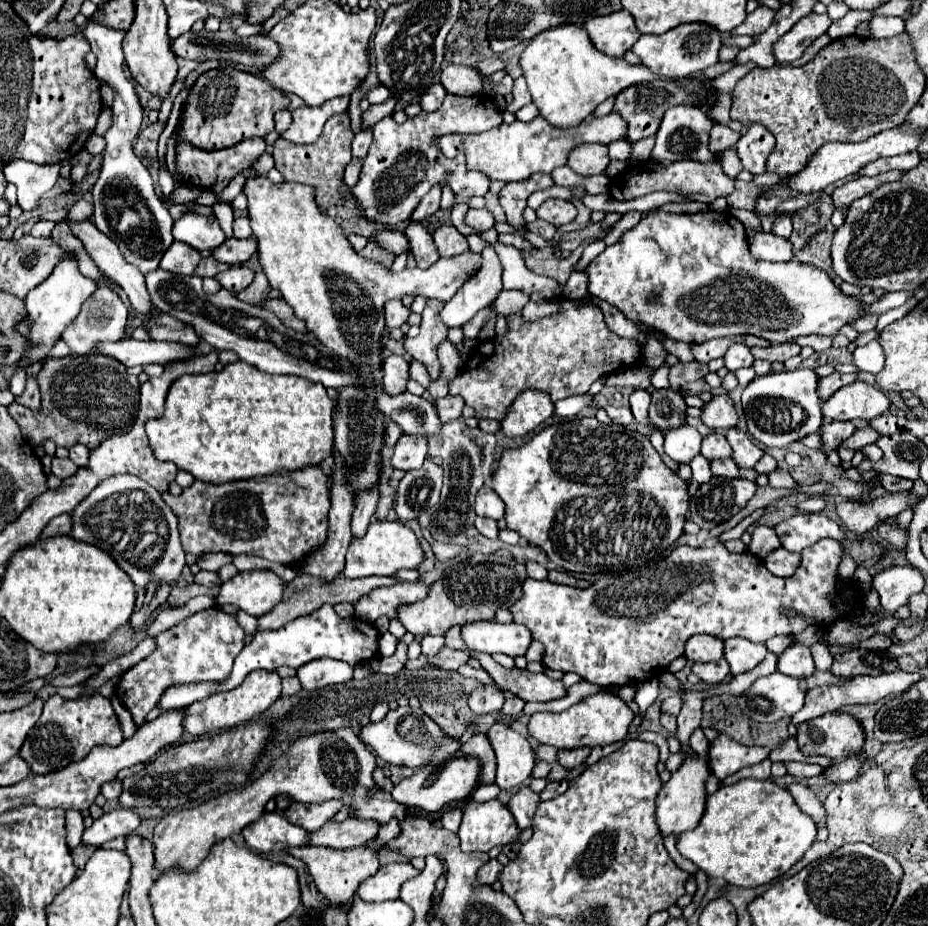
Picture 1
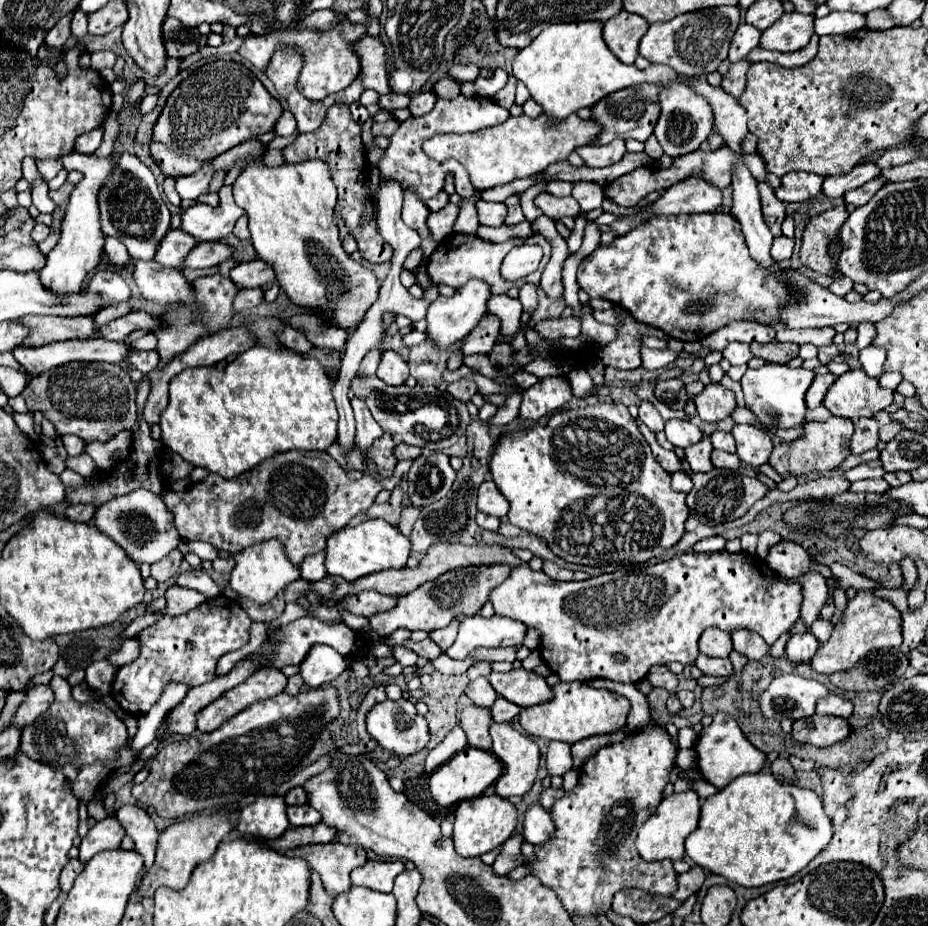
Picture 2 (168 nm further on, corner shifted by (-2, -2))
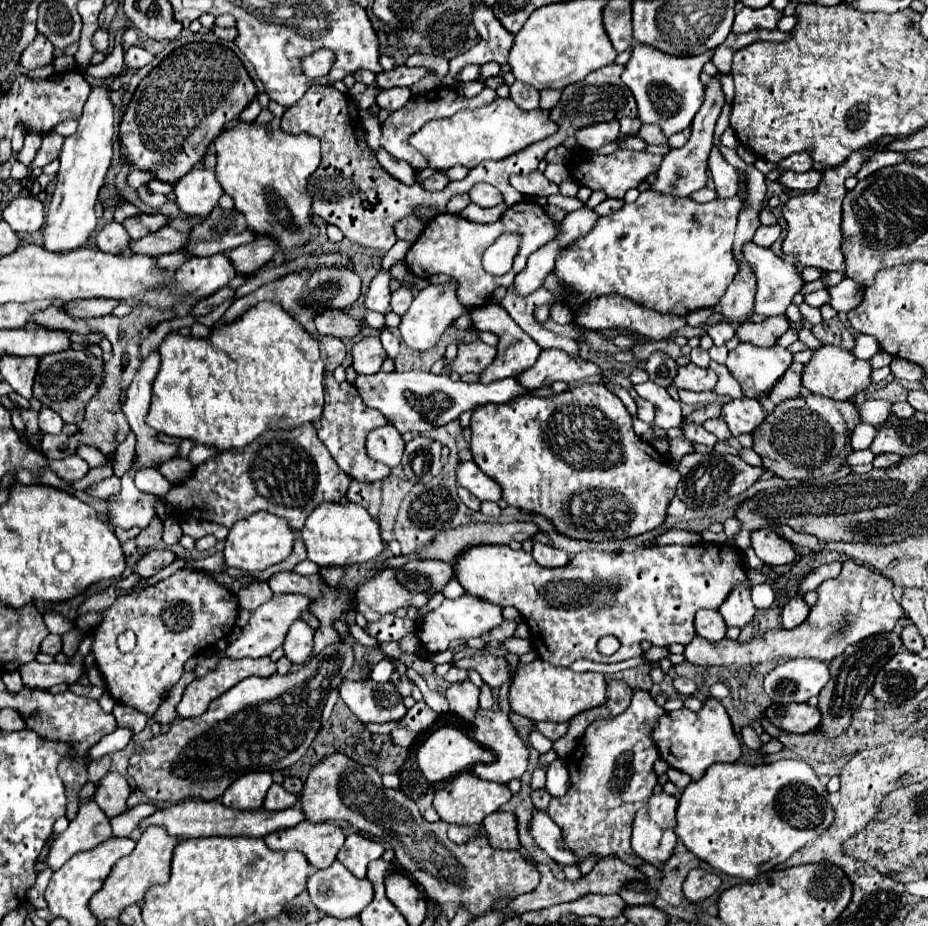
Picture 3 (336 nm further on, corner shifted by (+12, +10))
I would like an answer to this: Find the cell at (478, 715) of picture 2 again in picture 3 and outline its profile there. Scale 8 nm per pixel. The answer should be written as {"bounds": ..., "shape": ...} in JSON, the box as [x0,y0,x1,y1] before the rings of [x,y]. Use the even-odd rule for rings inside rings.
{"bounds":[446,681,480,721],"shape":[[[472,681],[454,683],[446,689],[446,699],[450,703],[450,711],[462,717],[464,721],[472,721],[478,711],[478,693],[480,689]]]}

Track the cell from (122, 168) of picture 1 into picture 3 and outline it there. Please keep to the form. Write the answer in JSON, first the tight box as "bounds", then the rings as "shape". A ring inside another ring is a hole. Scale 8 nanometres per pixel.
{"bounds":[100,183,128,209],"shape":[[[114,183],[102,185],[102,189],[100,189],[100,201],[102,201],[102,207],[104,207],[104,209],[106,209],[106,207],[114,209],[114,207],[118,207],[118,205],[128,203],[128,199],[116,189]]]}

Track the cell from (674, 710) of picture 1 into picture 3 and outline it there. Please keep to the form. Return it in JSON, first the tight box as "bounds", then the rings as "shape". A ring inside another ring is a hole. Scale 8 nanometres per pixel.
{"bounds":[674,677,696,697],"shape":[[[674,677],[674,689],[676,689],[680,695],[684,695],[684,697],[696,693],[696,685],[694,685],[690,679],[686,679],[686,677]]]}

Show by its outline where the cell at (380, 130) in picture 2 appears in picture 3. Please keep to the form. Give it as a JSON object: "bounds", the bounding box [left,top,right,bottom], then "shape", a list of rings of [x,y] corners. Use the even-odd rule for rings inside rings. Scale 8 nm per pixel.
{"bounds":[376,87,412,113],"shape":[[[394,87],[390,91],[380,91],[376,95],[376,103],[380,105],[380,109],[386,109],[386,111],[394,113],[400,107],[404,107],[410,97],[412,97],[410,87]]]}

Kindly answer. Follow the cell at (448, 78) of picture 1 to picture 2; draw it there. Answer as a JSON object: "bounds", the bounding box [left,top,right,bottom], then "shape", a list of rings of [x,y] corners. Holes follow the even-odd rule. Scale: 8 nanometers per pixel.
{"bounds":[432,77,460,99],"shape":[[[442,77],[434,87],[432,91],[436,93],[436,97],[440,99],[454,99],[456,95],[460,95],[460,83],[450,79],[450,77]]]}

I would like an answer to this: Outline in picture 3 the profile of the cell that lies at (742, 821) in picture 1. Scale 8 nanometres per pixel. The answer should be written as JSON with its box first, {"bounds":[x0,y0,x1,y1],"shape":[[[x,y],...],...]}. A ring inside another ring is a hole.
{"bounds":[676,759,834,879],"shape":[[[782,759],[770,765],[742,765],[742,763],[714,763],[702,779],[692,781],[678,799],[676,837],[698,859],[710,863],[726,875],[752,879],[760,873],[784,863],[792,853],[808,841],[820,837],[832,823],[834,811],[828,805],[828,793],[812,767],[798,759]]]}

